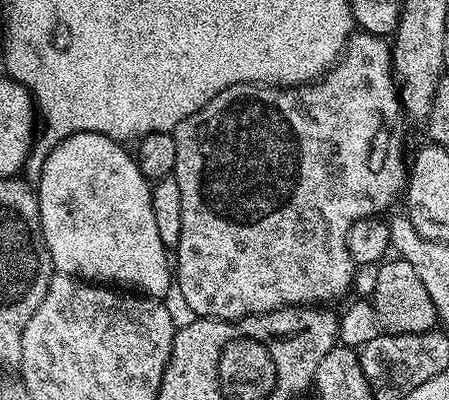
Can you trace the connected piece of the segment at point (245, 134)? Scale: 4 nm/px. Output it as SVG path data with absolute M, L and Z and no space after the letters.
M354 31L348 42L345 44L345 51L341 53L341 59L333 65L332 69L325 73L319 80L314 80L311 84L303 84L296 88L278 88L268 84L236 84L211 98L207 106L195 110L191 118L183 118L179 126L172 131L175 138L175 166L173 167L173 177L179 182L179 195L183 202L183 231L179 234L179 242L175 249L175 288L181 291L181 296L185 299L187 307L193 311L192 315L197 318L208 318L210 320L242 320L248 316L264 316L266 312L274 312L280 308L290 306L325 306L328 300L337 300L340 296L345 296L349 292L349 287L353 284L353 271L355 265L353 258L347 250L347 234L351 226L360 220L380 217L380 212L388 213L393 203L402 199L407 187L407 156L405 160L405 148L401 145L401 135L404 134L404 124L407 124L401 107L401 97L399 95L399 85L396 76L393 75L393 50L390 41L384 36L376 36L370 32Z

